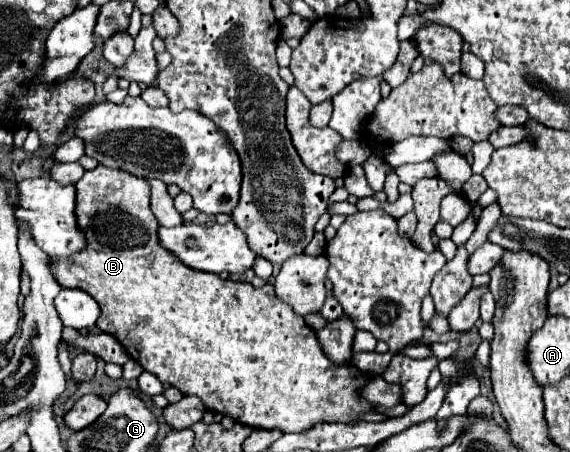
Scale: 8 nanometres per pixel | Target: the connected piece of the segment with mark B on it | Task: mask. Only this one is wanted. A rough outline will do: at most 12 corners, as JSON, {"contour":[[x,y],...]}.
{"contour":[[148,181],[76,183],[54,257],[96,325],[208,411],[302,433],[376,411],[270,283],[160,247]]}

